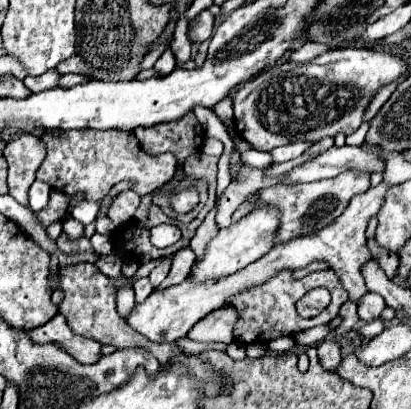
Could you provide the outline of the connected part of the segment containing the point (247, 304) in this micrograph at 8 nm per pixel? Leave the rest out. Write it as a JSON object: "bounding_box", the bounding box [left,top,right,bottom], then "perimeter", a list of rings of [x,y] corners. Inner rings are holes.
{"bounding_box":[225,268,349,344],"perimeter":[[[331,268],[325,272],[313,272],[301,280],[293,278],[293,270],[281,270],[281,274],[277,274],[277,278],[271,278],[271,282],[263,282],[261,286],[255,286],[253,290],[243,290],[241,294],[235,294],[233,298],[229,298],[229,302],[225,302],[225,306],[233,306],[239,312],[239,318],[233,328],[235,342],[239,342],[239,344],[253,344],[253,342],[267,344],[279,336],[295,336],[297,332],[303,332],[307,328],[313,328],[319,324],[329,324],[339,314],[339,308],[347,300],[349,300],[349,294]],[[317,286],[325,286],[331,292],[331,304],[315,318],[301,318],[295,312],[295,302]]]}

